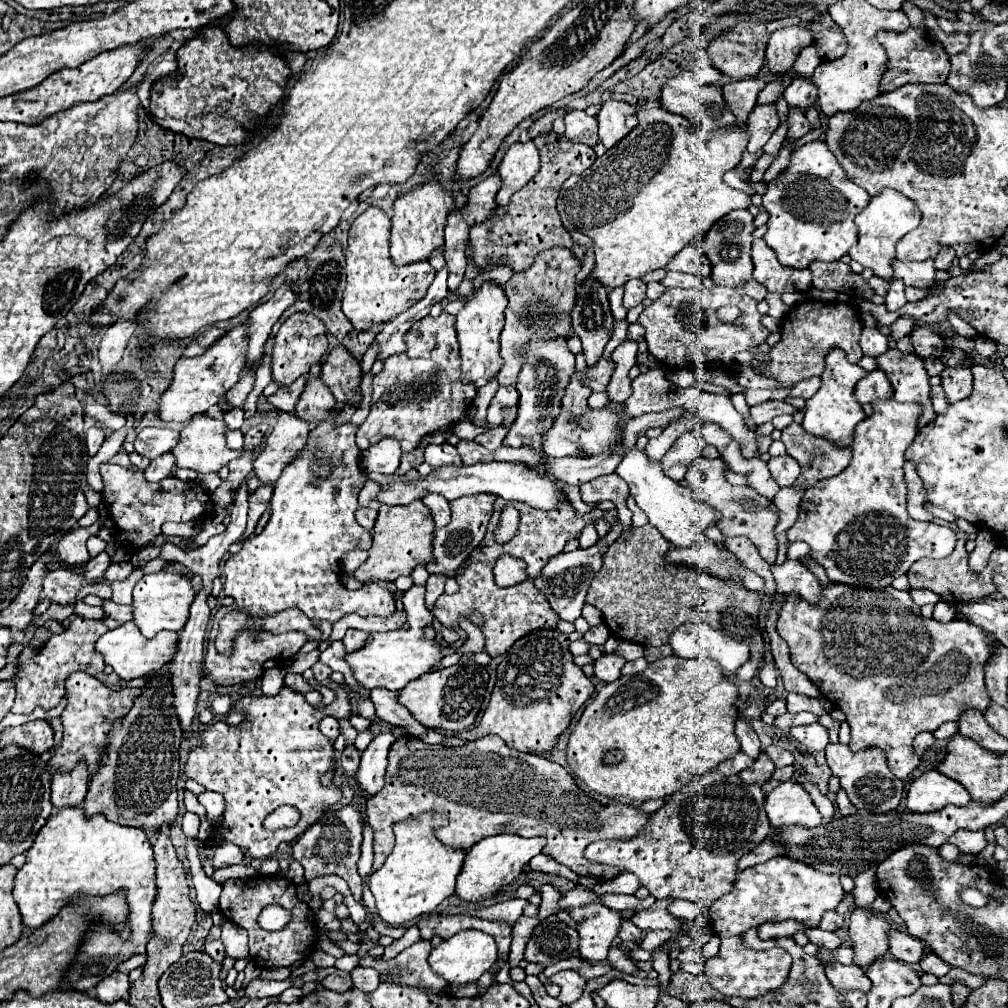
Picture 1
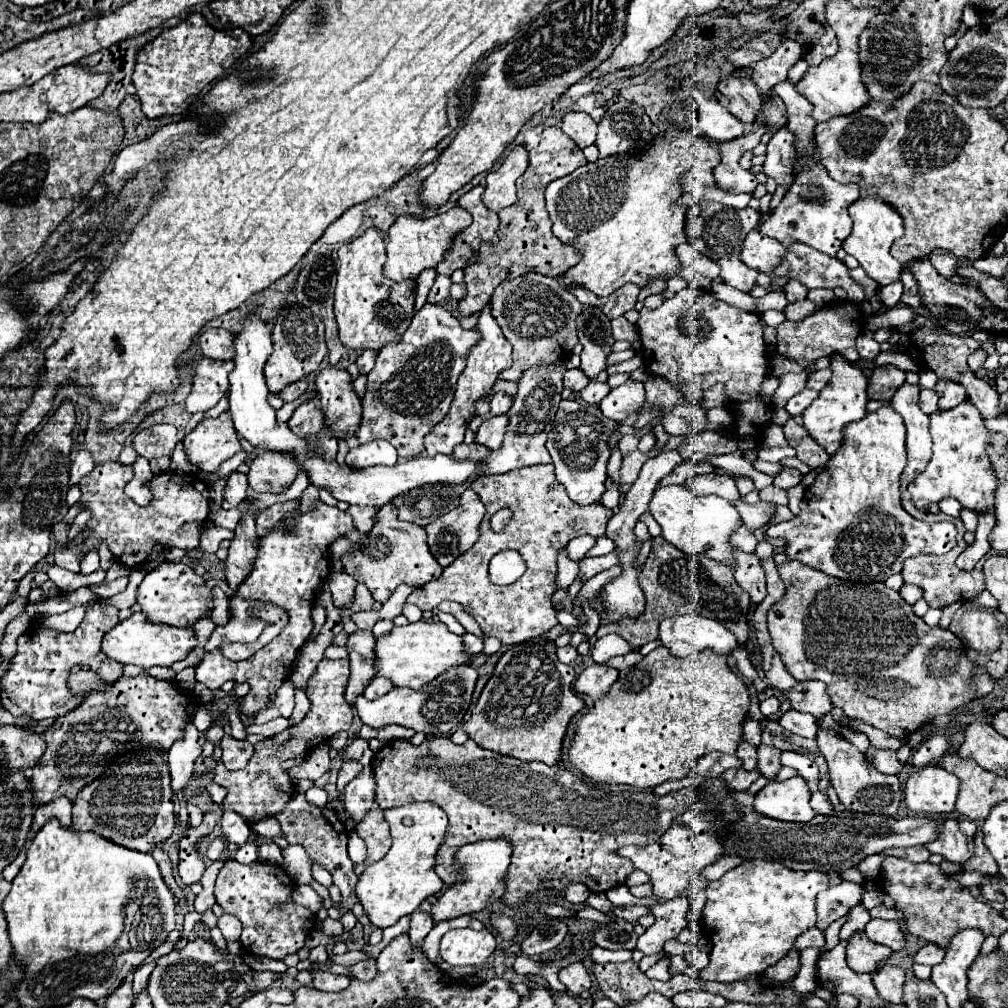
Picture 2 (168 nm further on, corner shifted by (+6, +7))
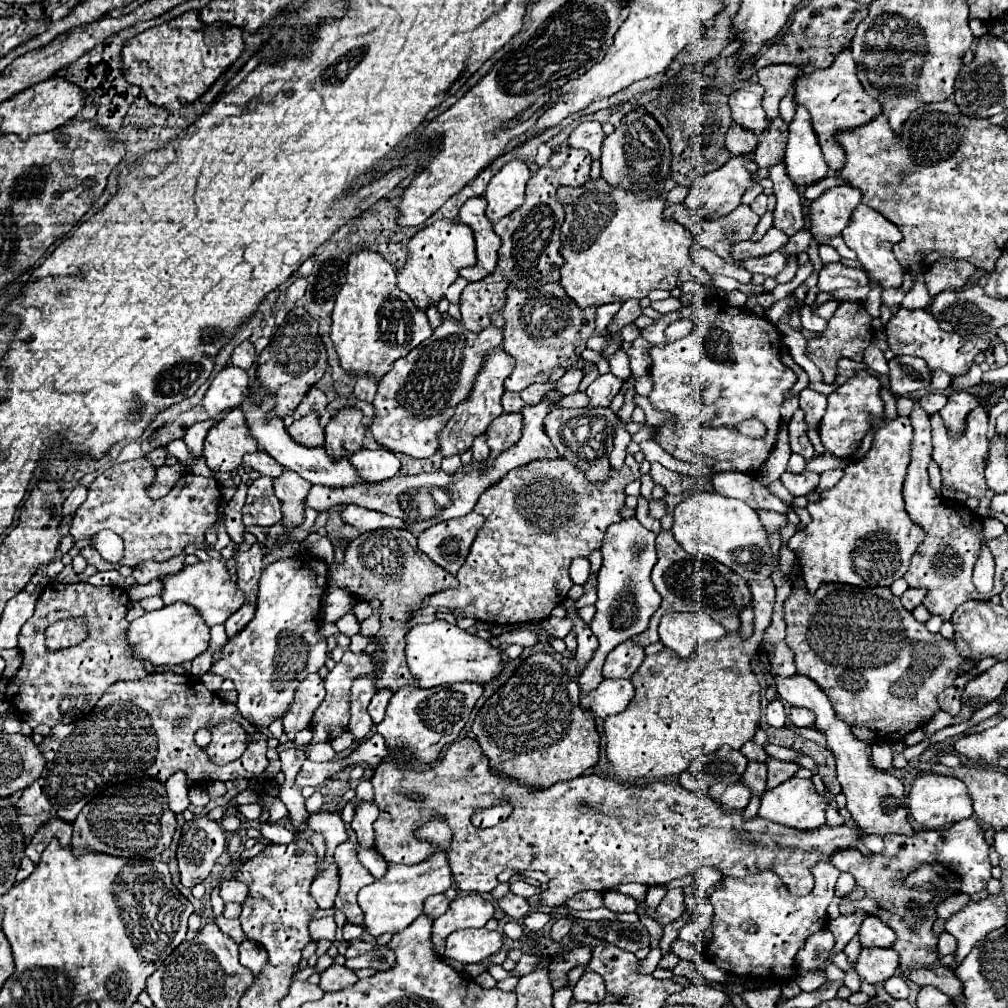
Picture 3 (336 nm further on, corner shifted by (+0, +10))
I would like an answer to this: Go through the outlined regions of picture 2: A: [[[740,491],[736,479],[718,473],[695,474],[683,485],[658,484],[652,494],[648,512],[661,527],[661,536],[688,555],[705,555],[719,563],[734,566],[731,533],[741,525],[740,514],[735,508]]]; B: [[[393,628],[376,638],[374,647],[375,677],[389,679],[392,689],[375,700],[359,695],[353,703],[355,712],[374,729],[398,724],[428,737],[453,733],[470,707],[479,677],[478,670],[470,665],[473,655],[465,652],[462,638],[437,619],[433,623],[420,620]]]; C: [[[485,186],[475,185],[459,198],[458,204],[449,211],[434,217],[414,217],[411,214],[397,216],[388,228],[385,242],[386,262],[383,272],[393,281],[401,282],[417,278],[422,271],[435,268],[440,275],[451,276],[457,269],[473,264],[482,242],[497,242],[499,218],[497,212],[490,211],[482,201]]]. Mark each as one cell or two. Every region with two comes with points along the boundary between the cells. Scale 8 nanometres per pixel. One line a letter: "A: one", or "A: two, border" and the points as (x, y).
A: two, border (684, 485), (693, 492), (722, 496), (733, 505)
B: two, border (469, 664), (455, 664), (419, 688), (392, 686)
C: two, border (457, 204), (472, 217), (471, 223), (450, 241), (449, 247), (441, 261), (435, 267)

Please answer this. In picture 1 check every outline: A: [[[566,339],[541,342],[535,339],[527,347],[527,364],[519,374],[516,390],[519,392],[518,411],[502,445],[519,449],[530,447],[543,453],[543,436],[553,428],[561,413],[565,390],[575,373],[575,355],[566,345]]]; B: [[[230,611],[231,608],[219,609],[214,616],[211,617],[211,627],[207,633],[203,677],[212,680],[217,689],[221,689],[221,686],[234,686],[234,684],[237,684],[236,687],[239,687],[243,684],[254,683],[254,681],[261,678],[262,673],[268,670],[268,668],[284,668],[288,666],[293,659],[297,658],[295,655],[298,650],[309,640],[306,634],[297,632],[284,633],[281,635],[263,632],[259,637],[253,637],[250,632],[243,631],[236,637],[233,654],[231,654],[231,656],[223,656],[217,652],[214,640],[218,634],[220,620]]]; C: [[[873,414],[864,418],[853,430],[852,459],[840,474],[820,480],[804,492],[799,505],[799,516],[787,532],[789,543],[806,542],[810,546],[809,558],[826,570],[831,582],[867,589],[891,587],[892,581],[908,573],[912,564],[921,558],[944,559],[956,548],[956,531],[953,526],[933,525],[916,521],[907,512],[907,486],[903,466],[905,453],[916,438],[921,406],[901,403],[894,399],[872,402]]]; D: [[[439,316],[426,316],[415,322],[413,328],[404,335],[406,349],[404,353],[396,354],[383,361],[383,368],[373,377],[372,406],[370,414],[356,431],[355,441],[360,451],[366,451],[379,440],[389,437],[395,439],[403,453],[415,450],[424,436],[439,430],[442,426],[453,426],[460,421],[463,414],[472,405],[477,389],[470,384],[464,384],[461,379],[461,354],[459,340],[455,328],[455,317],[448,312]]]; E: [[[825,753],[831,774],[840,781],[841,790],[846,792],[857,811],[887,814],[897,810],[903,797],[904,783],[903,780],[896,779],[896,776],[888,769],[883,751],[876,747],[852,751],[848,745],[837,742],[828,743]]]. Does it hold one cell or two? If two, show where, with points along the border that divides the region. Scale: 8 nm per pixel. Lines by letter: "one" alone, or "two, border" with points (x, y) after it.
A: one
B: one
C: one
D: one
E: one

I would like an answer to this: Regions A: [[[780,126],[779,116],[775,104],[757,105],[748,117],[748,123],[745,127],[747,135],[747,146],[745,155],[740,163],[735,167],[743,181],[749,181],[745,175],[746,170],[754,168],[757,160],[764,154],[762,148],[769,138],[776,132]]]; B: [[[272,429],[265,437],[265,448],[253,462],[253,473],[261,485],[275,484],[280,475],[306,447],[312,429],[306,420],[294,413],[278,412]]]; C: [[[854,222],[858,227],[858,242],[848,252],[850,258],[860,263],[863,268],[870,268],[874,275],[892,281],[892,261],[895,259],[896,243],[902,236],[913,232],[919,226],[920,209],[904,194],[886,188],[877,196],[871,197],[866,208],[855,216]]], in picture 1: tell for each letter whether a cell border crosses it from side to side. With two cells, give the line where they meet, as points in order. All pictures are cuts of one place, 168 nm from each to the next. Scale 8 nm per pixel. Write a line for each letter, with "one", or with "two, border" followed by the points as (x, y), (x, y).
A: one
B: one
C: one

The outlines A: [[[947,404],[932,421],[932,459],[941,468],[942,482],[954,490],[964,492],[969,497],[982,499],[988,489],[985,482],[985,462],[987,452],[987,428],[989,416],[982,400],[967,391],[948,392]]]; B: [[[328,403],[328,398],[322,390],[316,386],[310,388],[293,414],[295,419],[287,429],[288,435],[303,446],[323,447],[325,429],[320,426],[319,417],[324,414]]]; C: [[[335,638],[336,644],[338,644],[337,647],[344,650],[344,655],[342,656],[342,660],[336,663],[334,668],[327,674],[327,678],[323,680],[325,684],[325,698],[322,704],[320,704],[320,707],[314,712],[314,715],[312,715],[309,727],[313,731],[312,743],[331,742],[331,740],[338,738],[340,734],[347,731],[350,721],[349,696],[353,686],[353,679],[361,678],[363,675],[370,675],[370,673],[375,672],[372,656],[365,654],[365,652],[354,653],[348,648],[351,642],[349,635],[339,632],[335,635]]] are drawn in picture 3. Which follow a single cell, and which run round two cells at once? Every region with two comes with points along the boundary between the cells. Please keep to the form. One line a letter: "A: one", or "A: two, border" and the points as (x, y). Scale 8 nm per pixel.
A: two, border (982, 404), (967, 416), (964, 432), (958, 436), (952, 436), (946, 431), (939, 412)
B: two, border (319, 416), (311, 411), (301, 418), (294, 419)
C: one

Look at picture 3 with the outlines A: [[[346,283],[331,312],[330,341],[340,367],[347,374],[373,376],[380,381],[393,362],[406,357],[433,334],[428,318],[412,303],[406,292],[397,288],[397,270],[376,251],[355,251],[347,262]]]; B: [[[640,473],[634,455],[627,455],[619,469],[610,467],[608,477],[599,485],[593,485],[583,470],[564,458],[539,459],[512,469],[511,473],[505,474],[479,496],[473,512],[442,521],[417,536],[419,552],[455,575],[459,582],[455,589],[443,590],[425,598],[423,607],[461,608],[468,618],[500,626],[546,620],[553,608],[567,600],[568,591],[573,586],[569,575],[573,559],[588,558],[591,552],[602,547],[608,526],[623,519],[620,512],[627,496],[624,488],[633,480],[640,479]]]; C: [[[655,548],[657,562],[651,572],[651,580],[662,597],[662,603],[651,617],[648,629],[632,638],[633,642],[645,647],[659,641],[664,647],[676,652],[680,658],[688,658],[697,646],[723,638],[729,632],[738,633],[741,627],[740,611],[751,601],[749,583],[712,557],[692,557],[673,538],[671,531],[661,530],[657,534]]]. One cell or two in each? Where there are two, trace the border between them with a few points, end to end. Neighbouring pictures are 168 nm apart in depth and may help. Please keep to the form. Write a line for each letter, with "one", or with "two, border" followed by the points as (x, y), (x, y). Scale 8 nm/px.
A: one
B: two, border (473, 511), (476, 511), (484, 518), (483, 523), (476, 532), (465, 560), (454, 574)
C: two, border (729, 631), (705, 613), (671, 611), (659, 620), (656, 629), (659, 640)

